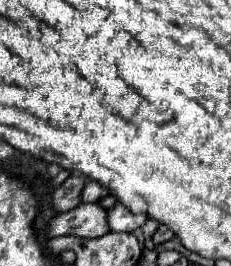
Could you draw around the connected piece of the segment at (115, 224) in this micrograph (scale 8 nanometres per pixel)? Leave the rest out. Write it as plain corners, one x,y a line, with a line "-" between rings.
119,202
109,210
109,226
113,232
135,232
145,224
145,218
145,214
133,214

